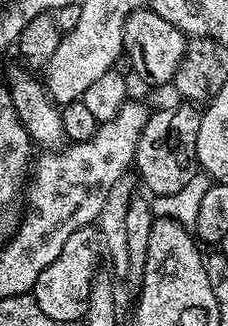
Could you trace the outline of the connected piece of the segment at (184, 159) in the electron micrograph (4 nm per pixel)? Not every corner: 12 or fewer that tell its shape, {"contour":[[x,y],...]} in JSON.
{"contour":[[202,111],[151,114],[134,154],[143,185],[179,193],[196,174]]}

